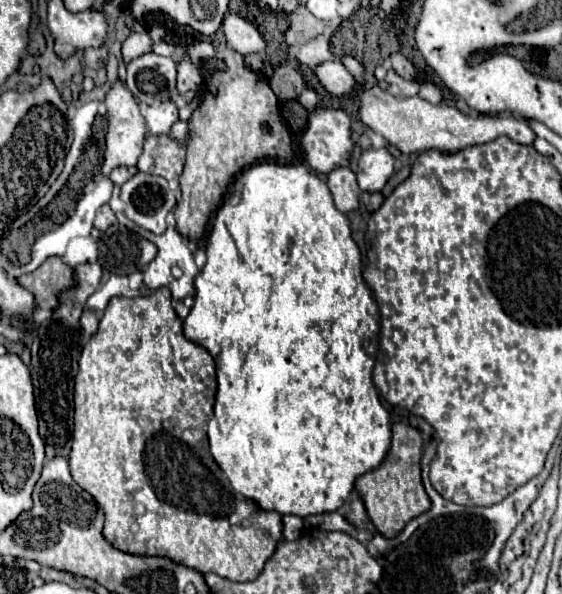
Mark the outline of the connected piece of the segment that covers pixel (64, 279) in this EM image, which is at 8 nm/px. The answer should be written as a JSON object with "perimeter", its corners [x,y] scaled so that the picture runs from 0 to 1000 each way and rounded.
{"perimeter":[[[85,433],[64,456],[36,463],[28,473],[60,497],[64,517],[96,520],[103,513],[103,493],[132,480],[132,456],[110,433]]]}

